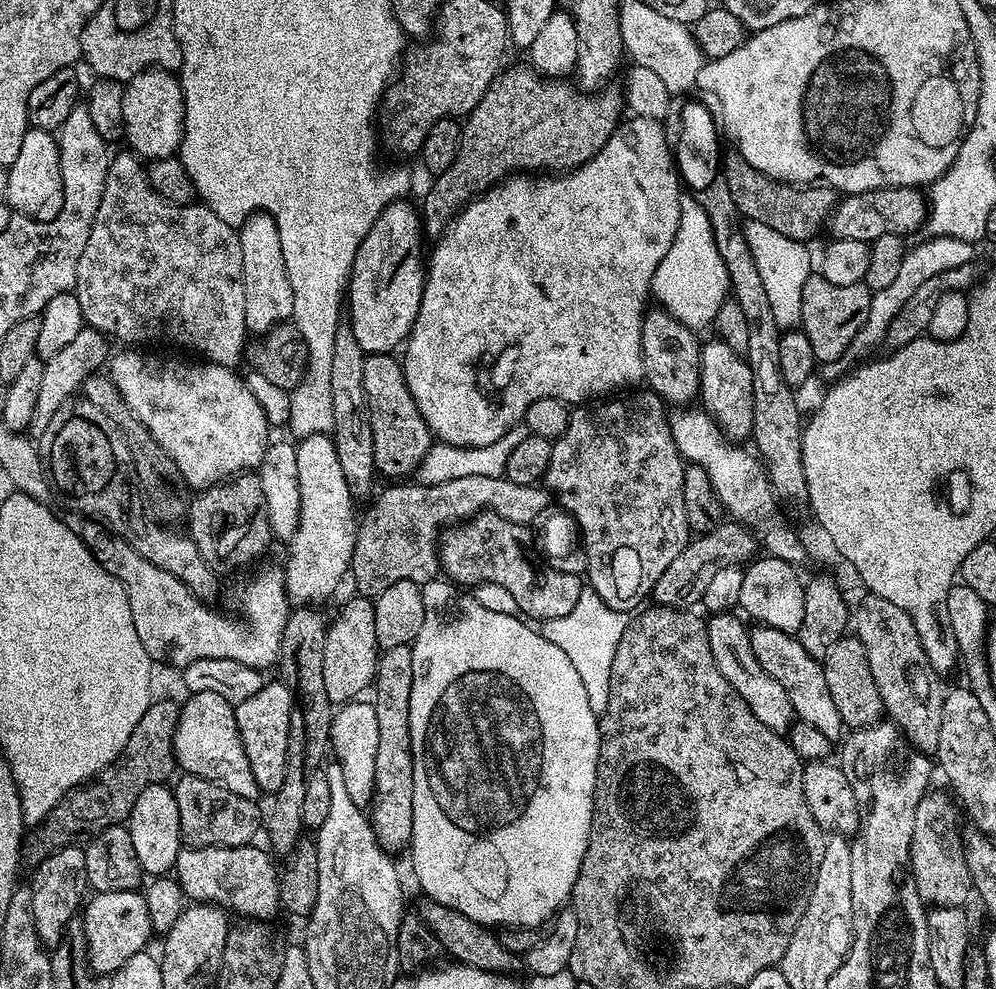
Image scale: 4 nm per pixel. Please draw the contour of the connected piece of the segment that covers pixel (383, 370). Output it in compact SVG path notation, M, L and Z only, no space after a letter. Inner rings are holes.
M387 352L365 355L362 382L366 386L370 430L374 430L374 462L377 473L381 477L392 476L388 478L411 477L434 445L434 437L406 386L403 363Z

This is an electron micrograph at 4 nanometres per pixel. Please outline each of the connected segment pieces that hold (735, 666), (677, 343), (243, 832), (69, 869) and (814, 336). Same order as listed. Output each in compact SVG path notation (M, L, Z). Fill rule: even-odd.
M721 612L713 613L706 622L707 637L710 643L710 652L718 665L722 676L730 682L742 700L750 706L758 722L762 722L767 729L785 733L793 723L795 712L792 699L784 686L779 685L770 674L762 670L757 658L754 656L751 631L737 613Z
M659 306L649 307L644 313L642 326L644 380L651 391L660 395L665 405L688 406L699 397L702 344L701 341L696 341L696 336L697 333L693 329L679 324L669 312Z
M187 774L179 777L181 780L174 784L176 801L178 802L178 822L180 823L181 841L189 845L203 846L205 844L247 844L252 832L252 824L248 819L251 818L251 808L254 808L253 801L246 798L238 798L230 794L230 790L220 788L214 782L209 780L198 780L195 776Z
M69 846L60 848L57 852L52 852L41 862L35 865L30 881L32 889L32 909L34 910L34 926L38 930L38 938L46 946L54 946L62 938L62 934L66 930L66 926L71 920L77 917L81 911L82 905L85 903L86 895L89 891L88 879L86 878L86 858L84 857L83 847Z
M813 274L802 288L802 314L799 327L810 340L814 350L814 358L820 364L835 362L841 359L843 352L853 341L858 330L866 322L872 305L872 291L862 284L854 286L834 286L834 282L826 282L826 278Z

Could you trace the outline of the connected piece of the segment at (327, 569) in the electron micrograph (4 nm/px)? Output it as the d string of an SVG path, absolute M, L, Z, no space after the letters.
M331 435L303 437L295 445L298 460L300 517L296 532L287 541L288 564L283 565L288 599L296 606L316 606L349 575L356 545L357 505L346 486L346 474L338 462Z

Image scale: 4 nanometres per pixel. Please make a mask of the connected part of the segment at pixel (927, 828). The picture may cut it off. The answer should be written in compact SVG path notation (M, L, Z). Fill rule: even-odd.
M926 794L920 800L920 807L910 845L910 876L916 891L922 894L928 906L949 904L958 908L967 905L968 895L971 897L974 889L966 866L962 823L956 817L957 809L948 808L946 797L932 794Z

